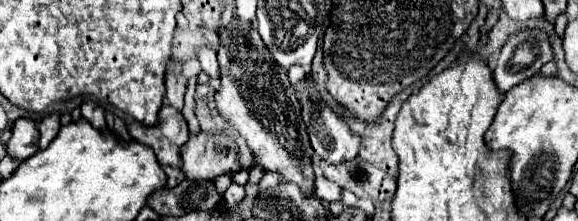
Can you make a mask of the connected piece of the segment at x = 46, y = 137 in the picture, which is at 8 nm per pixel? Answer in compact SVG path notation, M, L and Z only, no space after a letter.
M57 113L45 117L41 121L41 125L39 125L39 133L41 133L41 137L39 137L39 149L45 149L53 141L53 137L59 133L59 129L61 129L61 125L59 125L59 115Z

